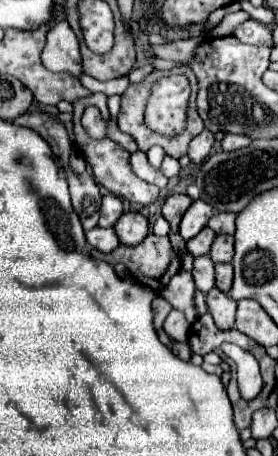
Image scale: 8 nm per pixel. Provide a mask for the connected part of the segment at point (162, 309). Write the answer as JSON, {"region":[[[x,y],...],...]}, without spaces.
{"region":[[[156,296],[152,302],[152,310],[154,310],[154,328],[158,330],[158,328],[162,328],[162,322],[168,316],[168,312],[172,310],[172,306],[162,296]]]}

